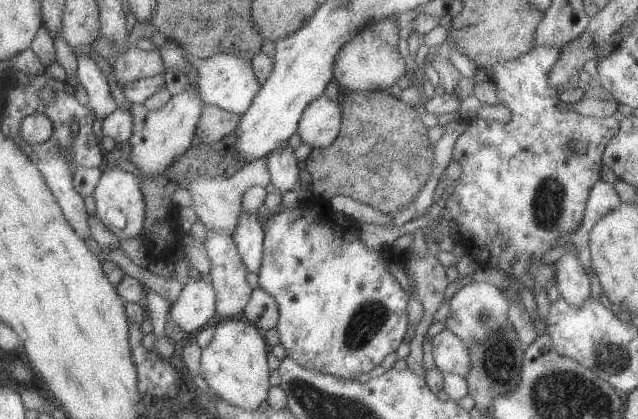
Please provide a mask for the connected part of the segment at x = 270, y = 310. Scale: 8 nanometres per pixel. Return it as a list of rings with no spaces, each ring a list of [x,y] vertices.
[[[261,287],[252,290],[244,313],[245,318],[262,332],[275,328],[279,322],[279,308],[275,298]]]

